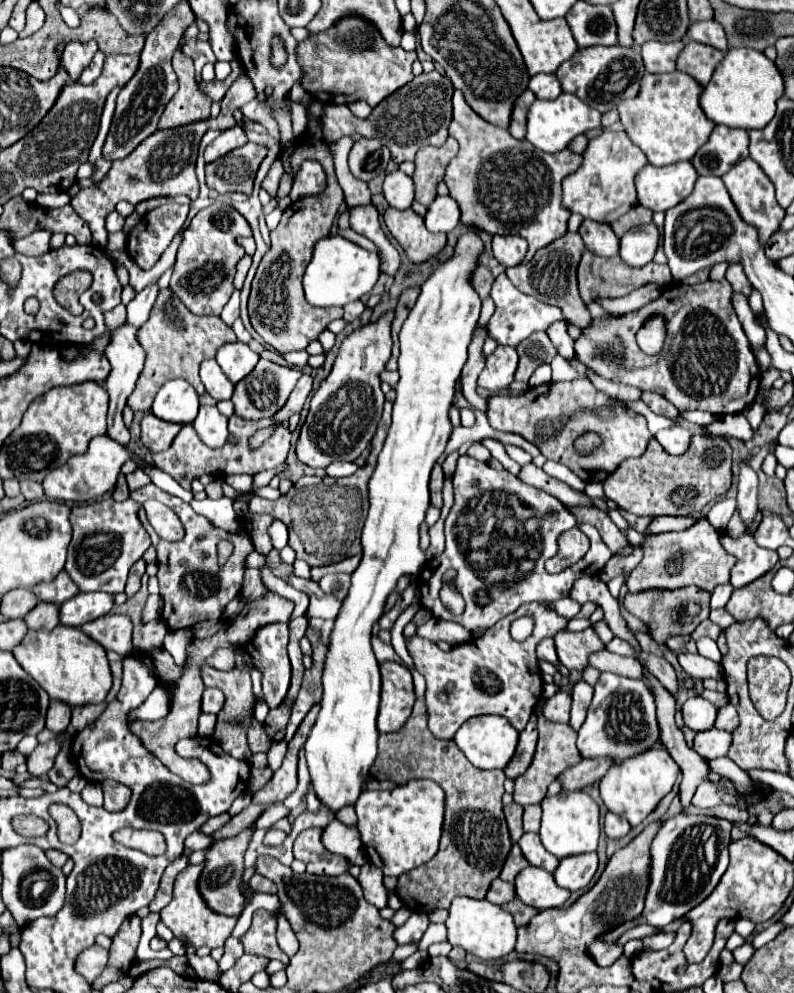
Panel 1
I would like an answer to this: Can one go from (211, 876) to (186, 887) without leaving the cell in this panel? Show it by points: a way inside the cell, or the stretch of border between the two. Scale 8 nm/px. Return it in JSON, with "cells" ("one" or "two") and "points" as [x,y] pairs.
{"cells":"two","points":[[203,864],[203,869],[198,879],[198,891],[202,899],[205,899],[206,905],[212,911],[238,918]]}

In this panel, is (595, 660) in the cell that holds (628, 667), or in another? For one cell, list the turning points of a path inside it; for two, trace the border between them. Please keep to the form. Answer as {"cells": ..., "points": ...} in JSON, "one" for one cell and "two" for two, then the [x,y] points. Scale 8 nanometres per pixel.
{"cells":"one","points":[[612,663]]}

